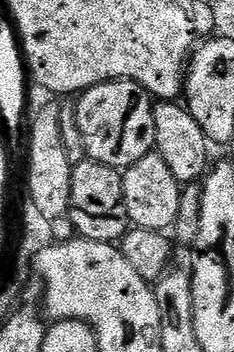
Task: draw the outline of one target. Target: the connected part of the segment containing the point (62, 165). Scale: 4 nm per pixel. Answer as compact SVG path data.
M53 100L48 106L41 106L32 118L32 131L28 134L28 191L27 197L42 211L53 225L56 242L67 242L73 237L72 222L68 219L70 208L70 176L72 165L66 156L66 144L62 140L60 116L62 106Z

